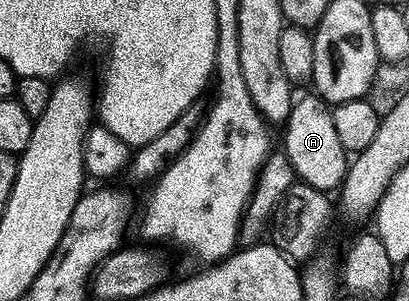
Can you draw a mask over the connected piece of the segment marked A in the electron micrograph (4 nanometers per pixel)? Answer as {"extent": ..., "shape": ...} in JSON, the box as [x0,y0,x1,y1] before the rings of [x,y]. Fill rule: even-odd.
{"extent":[282,93,350,193],"shape":[[[309,93],[305,99],[297,98],[292,104],[292,112],[288,122],[283,124],[282,131],[284,131],[282,151],[296,172],[297,180],[306,185],[314,185],[314,189],[325,193],[335,192],[344,181],[350,155],[338,139],[329,104],[315,93]]]}

